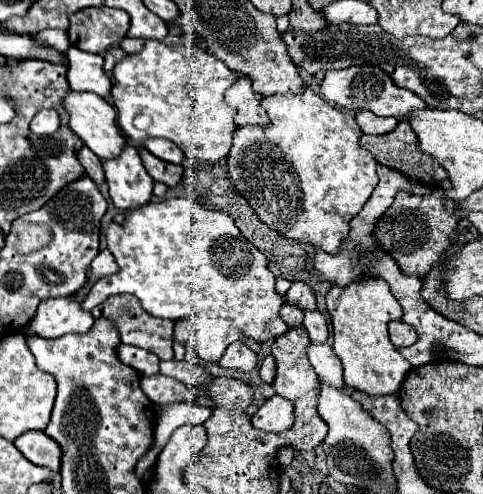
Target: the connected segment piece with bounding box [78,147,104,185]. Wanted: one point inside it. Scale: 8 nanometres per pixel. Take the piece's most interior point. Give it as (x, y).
(90, 162)

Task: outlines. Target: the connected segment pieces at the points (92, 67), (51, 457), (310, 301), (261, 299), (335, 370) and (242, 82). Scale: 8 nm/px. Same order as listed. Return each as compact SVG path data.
M70 47L66 53L66 65L68 65L66 77L72 91L92 91L100 97L110 95L112 81L102 71L104 59L100 55L84 53L76 47Z
M28 431L20 435L14 445L28 461L40 467L48 467L56 473L60 471L60 447L56 447L56 443L52 443L52 439L48 439L48 435L44 435L42 431Z
M302 281L292 283L292 287L286 291L286 301L300 307L300 309L304 309L304 311L314 311L316 309L314 291Z
M162 199L148 203L148 207L140 207L140 211L128 213L124 225L110 223L106 239L120 271L108 279L100 279L100 283L90 289L84 301L84 309L92 311L92 307L98 307L112 293L130 293L136 295L144 311L154 317L170 321L178 321L180 317L194 317L194 353L202 361L218 361L226 347L234 341L254 339L258 343L264 343L288 331L288 325L280 319L278 313L284 299L274 289L276 277L266 267L266 255L242 237L230 215L206 209L194 199Z
M310 343L308 349L306 349L306 355L308 355L308 359L310 359L310 363L316 369L320 379L334 383L334 387L344 389L344 383L340 383L340 375L342 375L340 359L336 359L336 353L332 351L330 345Z
M240 77L238 83L234 83L228 91L226 91L226 103L236 107L238 113L234 117L234 123L238 127L244 125L268 125L268 115L260 105L260 97L256 97L256 93L252 91L250 79L248 77Z

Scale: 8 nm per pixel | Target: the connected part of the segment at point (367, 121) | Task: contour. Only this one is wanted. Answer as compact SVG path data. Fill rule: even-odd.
M358 111L356 121L362 133L388 133L398 125L396 117L378 117L372 115L372 111Z

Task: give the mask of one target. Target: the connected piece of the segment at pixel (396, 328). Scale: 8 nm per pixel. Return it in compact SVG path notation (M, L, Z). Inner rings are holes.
M392 321L390 323L390 341L400 349L408 347L416 341L416 329L404 321Z

